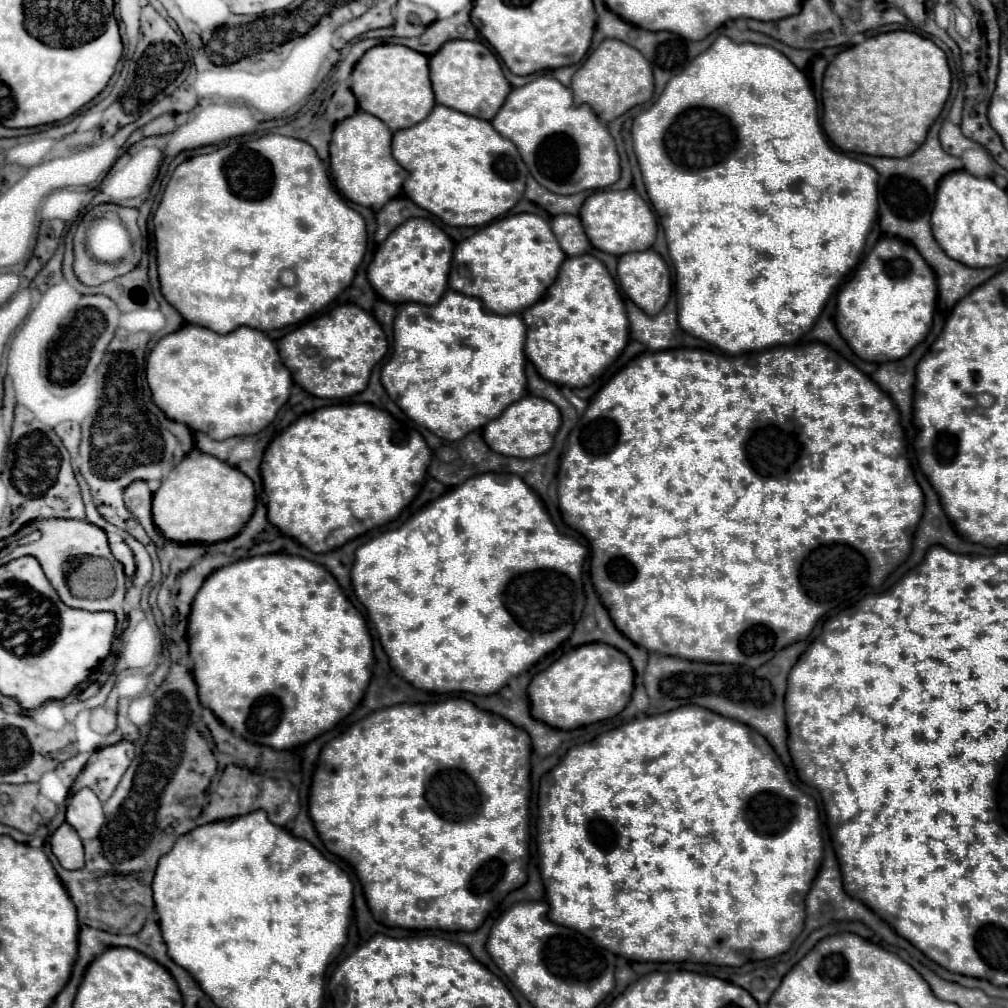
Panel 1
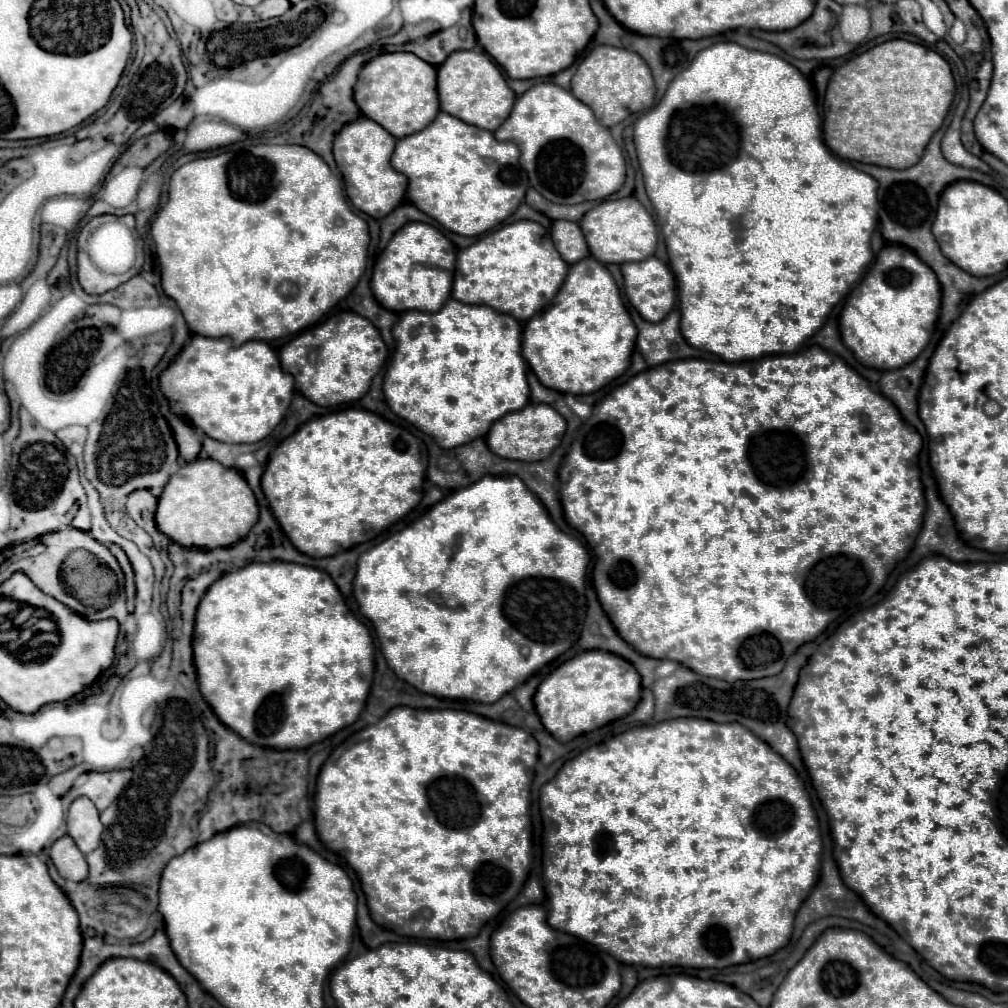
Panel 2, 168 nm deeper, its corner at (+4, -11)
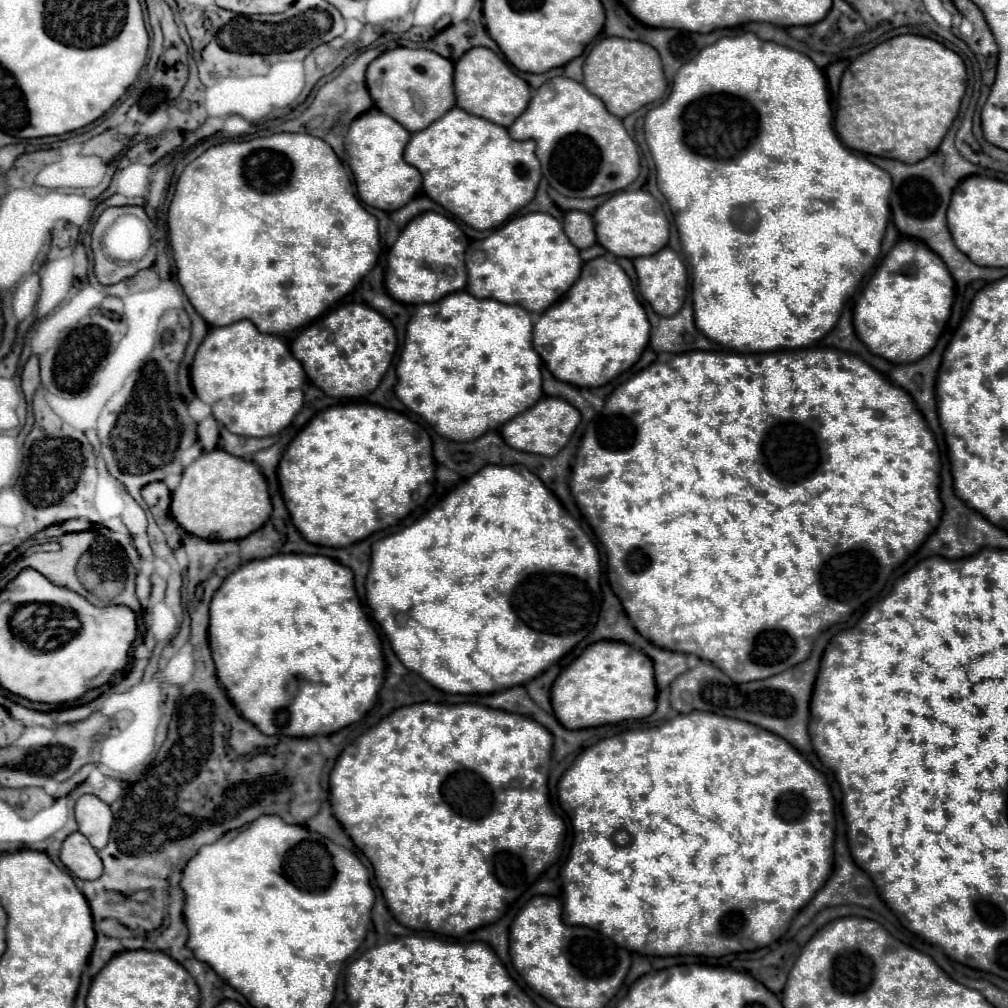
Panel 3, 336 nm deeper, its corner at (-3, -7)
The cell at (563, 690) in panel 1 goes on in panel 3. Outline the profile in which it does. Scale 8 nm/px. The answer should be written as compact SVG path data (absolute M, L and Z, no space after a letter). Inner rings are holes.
M598 641L564 669L552 685L552 707L566 729L598 727L624 719L644 719L656 709L652 659L628 643Z

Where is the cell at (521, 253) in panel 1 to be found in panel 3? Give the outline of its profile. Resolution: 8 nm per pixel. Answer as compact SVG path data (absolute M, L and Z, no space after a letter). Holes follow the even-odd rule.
M526 213L510 219L482 241L470 243L466 251L470 295L500 299L520 305L530 313L542 313L562 299L576 283L582 269L580 251L564 235L562 223L548 213Z

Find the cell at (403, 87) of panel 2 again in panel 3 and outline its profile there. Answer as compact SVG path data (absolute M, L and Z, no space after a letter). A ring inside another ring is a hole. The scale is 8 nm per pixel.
M408 47L384 51L368 65L366 71L366 85L376 107L396 119L402 127L408 127L410 133L422 131L456 105L452 79L454 63L450 59L444 59L434 51Z

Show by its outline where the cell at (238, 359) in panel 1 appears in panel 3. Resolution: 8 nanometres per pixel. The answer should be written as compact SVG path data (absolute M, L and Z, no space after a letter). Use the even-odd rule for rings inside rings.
M248 319L226 327L212 327L200 343L192 363L196 395L212 407L212 415L236 435L268 437L288 427L304 403L304 369L288 345L256 329Z

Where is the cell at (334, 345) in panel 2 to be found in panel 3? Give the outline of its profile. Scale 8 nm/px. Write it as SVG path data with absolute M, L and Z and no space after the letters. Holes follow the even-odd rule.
M350 303L350 305L338 307L338 309L322 315L316 323L308 325L292 341L290 349L292 349L292 355L296 359L300 359L308 379L316 387L320 387L326 395L330 395L330 397L362 397L362 395L372 393L378 387L382 375L390 367L394 351L396 351L396 331L386 317L376 313L376 309L372 309L364 303Z

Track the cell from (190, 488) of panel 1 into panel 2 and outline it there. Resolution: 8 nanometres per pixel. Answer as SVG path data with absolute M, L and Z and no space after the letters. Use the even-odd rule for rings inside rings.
M195 459L185 463L165 485L157 503L155 523L173 543L217 549L241 541L257 523L257 517L259 509L255 495L239 471L227 469L213 459Z

